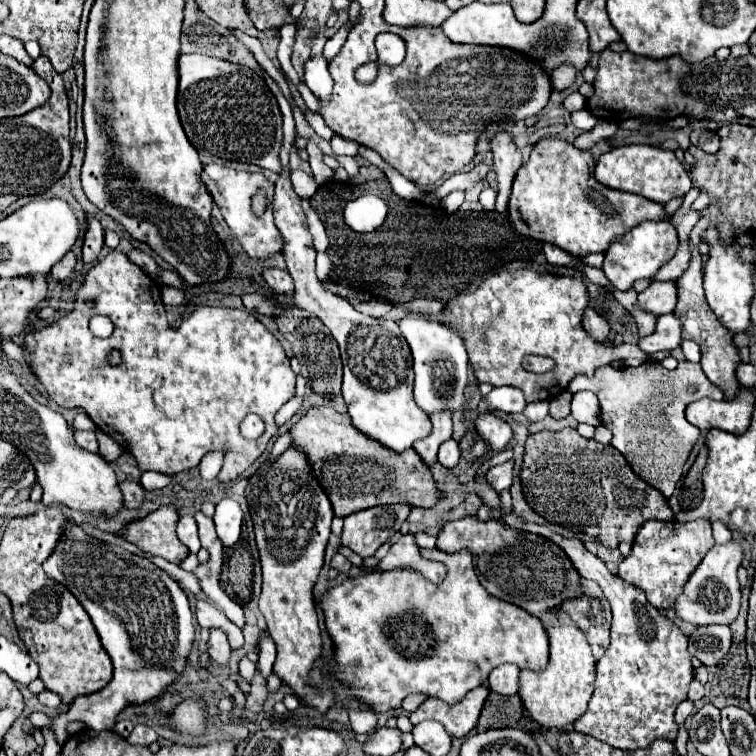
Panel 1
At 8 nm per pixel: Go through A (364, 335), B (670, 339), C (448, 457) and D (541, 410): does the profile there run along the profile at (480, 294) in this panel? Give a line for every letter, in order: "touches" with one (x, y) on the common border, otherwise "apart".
A: apart
B: touches (641, 349)
C: apart
D: touches (537, 401)

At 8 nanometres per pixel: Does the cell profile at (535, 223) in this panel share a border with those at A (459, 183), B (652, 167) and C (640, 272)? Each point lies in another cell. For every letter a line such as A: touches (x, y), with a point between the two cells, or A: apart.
A: apart
B: touches (623, 191)
C: touches (633, 227)

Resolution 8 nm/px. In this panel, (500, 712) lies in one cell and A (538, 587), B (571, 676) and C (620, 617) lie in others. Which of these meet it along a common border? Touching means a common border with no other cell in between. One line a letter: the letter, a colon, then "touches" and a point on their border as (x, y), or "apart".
A: apart
B: touches (522, 703)
C: apart

